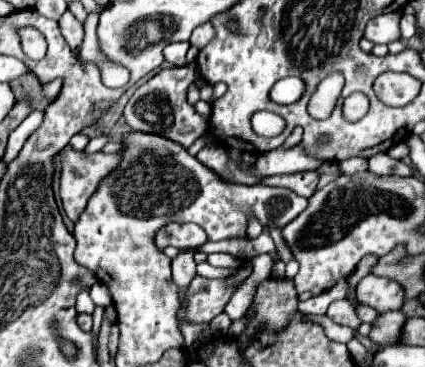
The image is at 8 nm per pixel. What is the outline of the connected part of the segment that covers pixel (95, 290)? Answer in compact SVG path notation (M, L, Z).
M97 282L93 288L91 288L91 298L95 304L103 306L103 308L111 308L113 306L113 300L109 296L109 288L105 288L105 284Z

